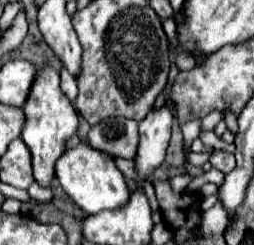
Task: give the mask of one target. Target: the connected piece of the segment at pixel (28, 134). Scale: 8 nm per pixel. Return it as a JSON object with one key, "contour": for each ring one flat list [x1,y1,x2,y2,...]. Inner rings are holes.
{"contour":[[45,64,37,72,33,86,31,86,31,92,23,104,23,112,25,112,25,126,23,126,21,138,27,144,27,148,31,150,35,180,41,186,51,186,55,162,65,150,65,140,77,132,79,118,77,118,75,108,71,106,71,102,67,100,67,96,59,88,59,72,55,68,51,68,49,64]]}

